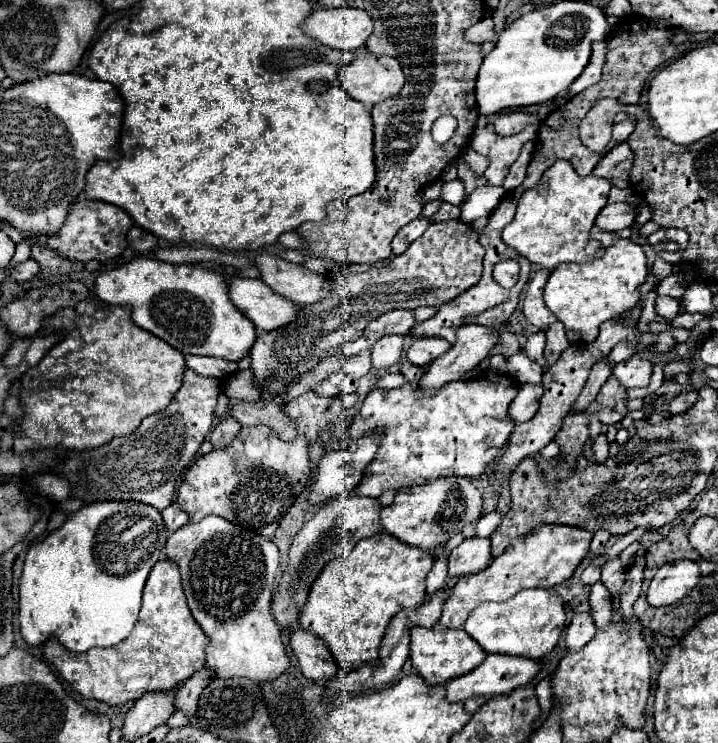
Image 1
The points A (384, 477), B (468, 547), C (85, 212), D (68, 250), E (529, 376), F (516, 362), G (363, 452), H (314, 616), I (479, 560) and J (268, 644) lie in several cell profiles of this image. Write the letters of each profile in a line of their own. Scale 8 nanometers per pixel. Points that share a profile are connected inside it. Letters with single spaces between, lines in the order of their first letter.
A
B I
C D
E F
G
H
J

